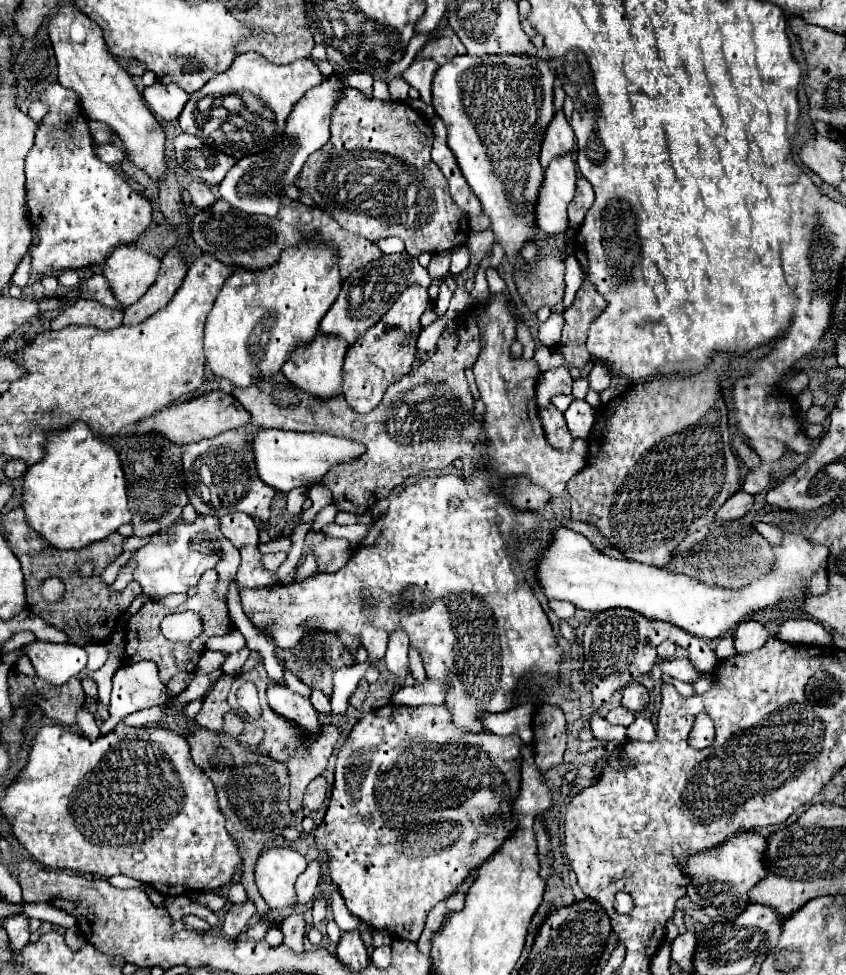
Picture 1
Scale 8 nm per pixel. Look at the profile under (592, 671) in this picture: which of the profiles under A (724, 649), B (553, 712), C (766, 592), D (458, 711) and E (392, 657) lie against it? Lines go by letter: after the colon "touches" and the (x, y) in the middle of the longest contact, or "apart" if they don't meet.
A: touches (715, 653)
B: apart
C: touches (656, 619)
D: apart
E: apart

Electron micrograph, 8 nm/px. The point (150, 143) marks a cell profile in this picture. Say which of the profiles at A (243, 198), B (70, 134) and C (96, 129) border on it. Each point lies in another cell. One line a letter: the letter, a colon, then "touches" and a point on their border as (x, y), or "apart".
A: apart
B: touches (77, 97)
C: touches (104, 123)

